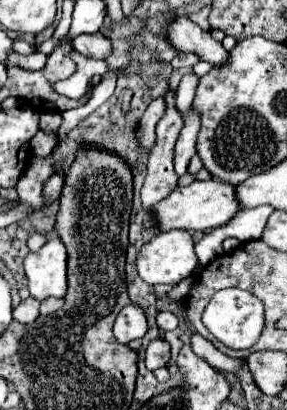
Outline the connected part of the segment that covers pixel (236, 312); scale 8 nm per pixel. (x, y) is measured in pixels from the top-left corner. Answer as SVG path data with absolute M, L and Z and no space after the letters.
M221 289L211 297L209 305L205 307L203 323L227 347L231 347L231 349L249 349L251 345L255 345L255 341L259 341L259 337L263 333L263 325L265 325L263 303L255 295L251 295L249 291Z

